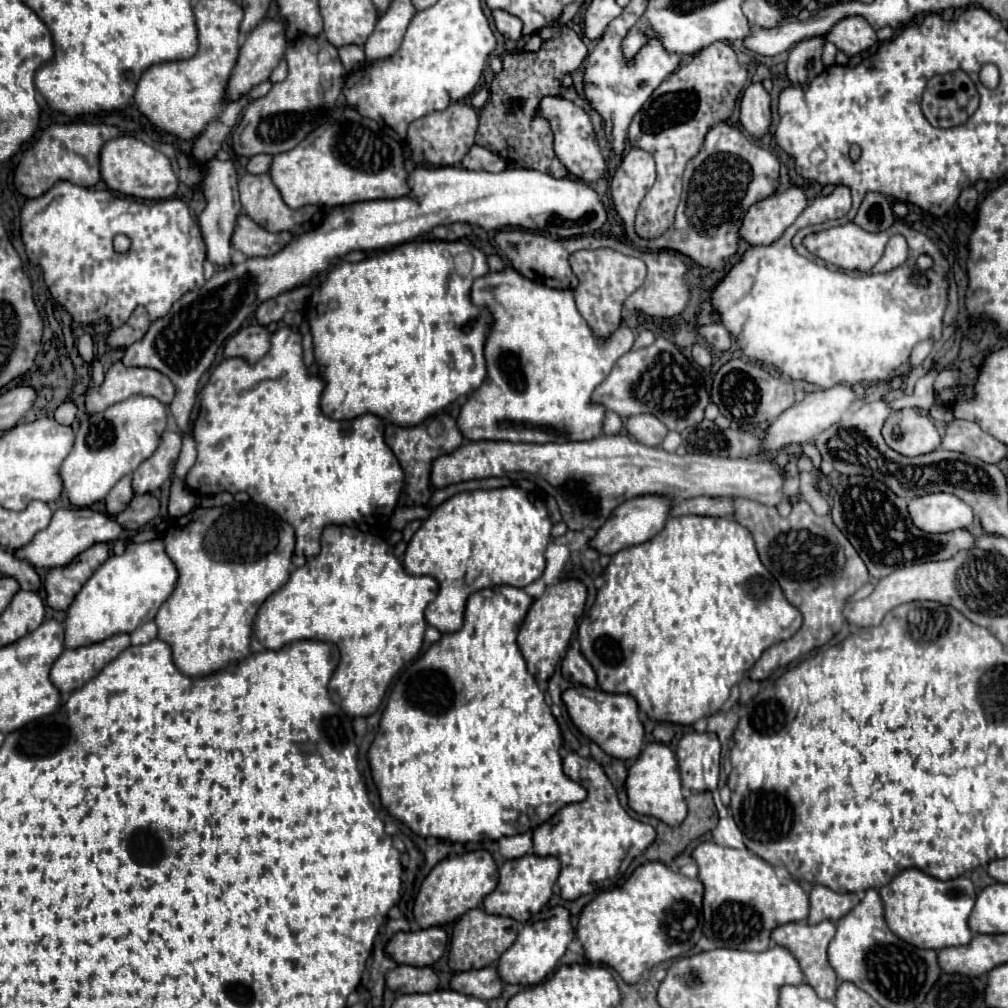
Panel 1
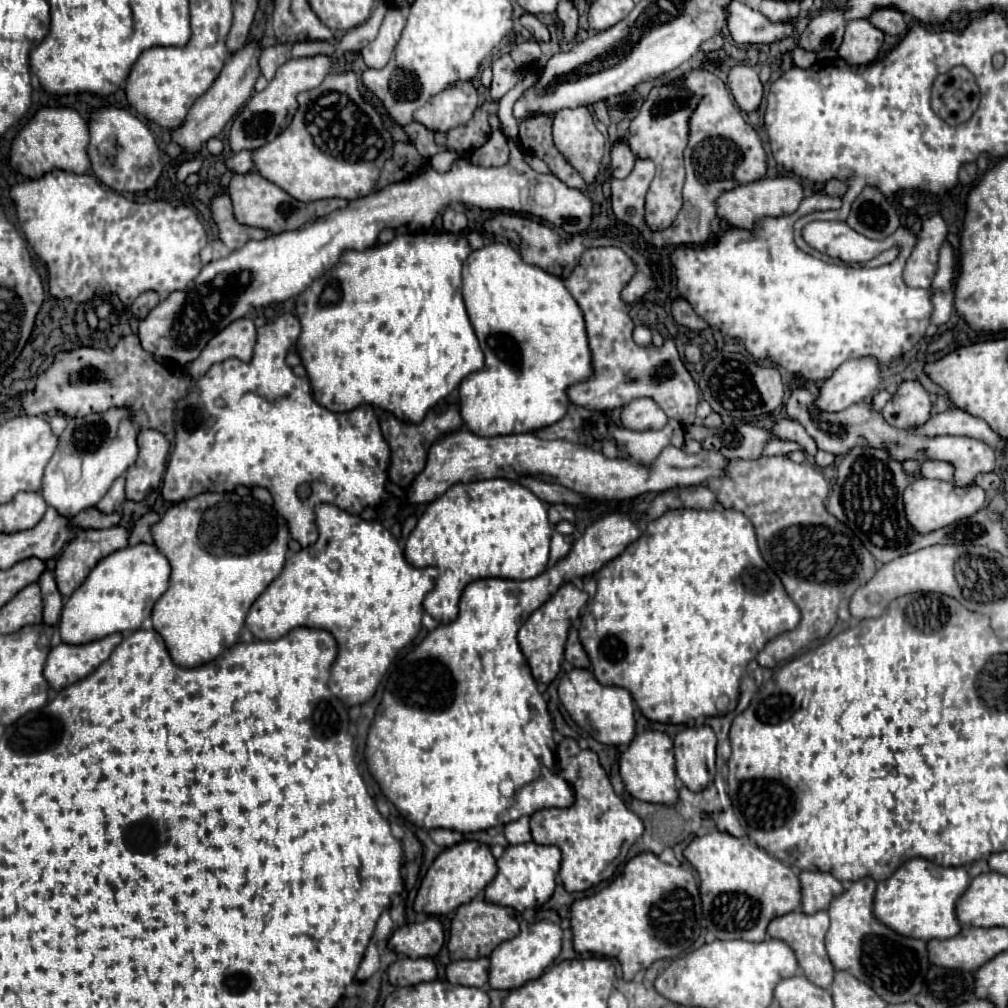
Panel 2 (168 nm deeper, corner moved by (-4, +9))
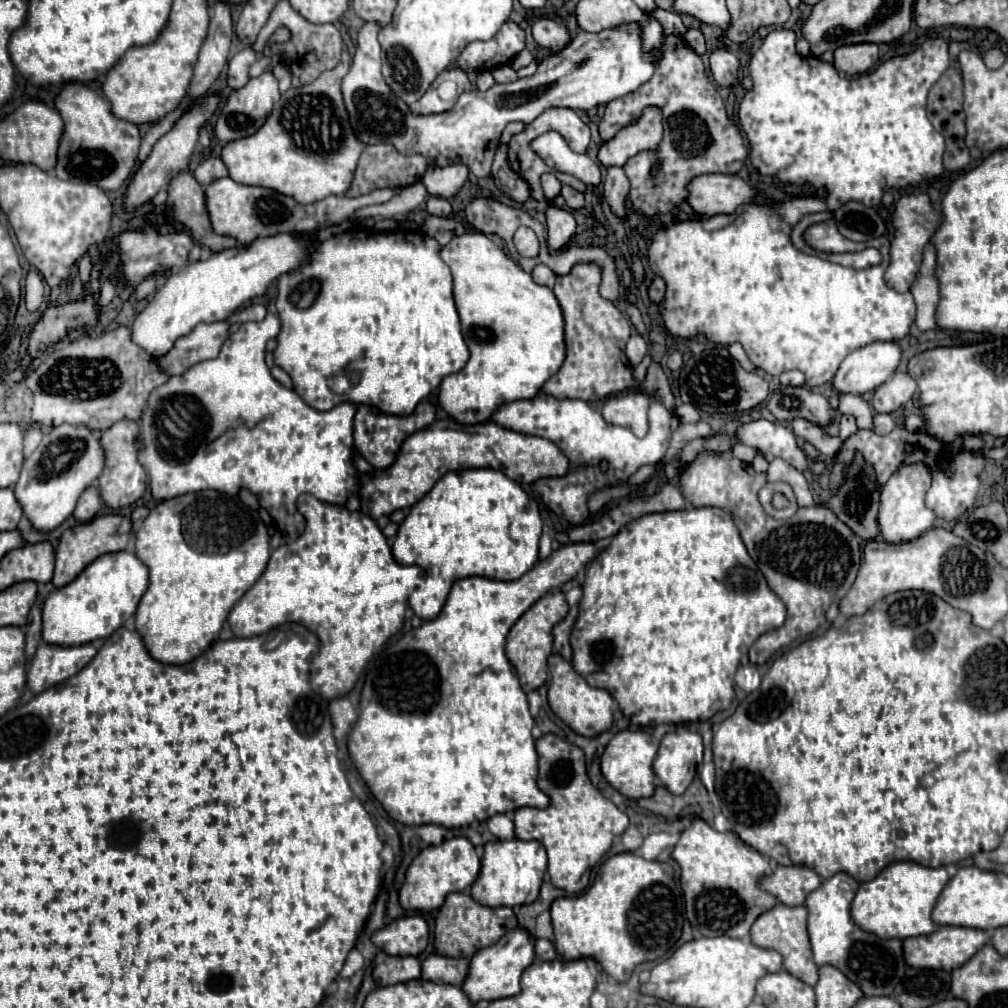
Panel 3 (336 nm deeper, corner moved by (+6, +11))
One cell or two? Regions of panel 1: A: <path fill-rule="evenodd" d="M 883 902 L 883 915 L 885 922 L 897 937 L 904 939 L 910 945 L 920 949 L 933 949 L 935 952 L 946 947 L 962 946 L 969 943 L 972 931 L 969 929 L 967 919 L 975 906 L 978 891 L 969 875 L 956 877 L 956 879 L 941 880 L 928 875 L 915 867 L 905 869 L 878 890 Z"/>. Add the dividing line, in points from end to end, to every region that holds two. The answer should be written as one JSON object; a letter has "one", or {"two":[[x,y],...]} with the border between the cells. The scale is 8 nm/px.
{"A":"one"}

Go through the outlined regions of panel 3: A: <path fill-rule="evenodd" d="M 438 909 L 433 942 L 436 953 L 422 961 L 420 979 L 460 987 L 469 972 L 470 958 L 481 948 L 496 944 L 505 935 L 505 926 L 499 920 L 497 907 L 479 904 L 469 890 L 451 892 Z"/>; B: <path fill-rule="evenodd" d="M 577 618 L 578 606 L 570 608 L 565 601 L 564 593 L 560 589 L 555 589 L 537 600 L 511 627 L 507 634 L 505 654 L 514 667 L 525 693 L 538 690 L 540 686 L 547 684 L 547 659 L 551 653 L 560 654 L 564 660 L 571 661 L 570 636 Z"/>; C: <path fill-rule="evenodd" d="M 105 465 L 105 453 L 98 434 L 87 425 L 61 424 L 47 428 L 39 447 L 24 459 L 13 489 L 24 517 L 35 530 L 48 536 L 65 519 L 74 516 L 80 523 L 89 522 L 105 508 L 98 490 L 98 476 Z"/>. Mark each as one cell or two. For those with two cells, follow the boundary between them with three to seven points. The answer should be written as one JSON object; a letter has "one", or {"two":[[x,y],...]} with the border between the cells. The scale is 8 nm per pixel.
{"A":{"two":[[435,953],[449,957],[467,957],[469,959]]},"B":{"two":[[570,608],[563,619],[552,628],[554,652]]},"C":{"two":[[96,484],[91,484],[78,497],[72,510],[73,514]]}}

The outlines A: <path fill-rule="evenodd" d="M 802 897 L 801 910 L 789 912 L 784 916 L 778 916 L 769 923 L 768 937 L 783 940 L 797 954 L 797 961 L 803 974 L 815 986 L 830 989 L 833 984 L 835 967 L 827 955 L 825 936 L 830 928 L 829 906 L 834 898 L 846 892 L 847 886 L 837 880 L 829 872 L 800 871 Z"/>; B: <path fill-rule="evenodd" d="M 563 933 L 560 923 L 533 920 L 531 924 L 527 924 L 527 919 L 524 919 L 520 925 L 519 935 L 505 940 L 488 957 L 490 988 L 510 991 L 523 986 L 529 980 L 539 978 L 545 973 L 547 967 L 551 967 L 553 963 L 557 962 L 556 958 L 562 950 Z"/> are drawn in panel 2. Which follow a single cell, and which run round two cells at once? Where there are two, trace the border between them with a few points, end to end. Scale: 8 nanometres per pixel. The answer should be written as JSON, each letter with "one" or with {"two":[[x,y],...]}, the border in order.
{"A":{"two":[[801,911],[810,914],[819,910],[827,911]]},"B":"one"}

